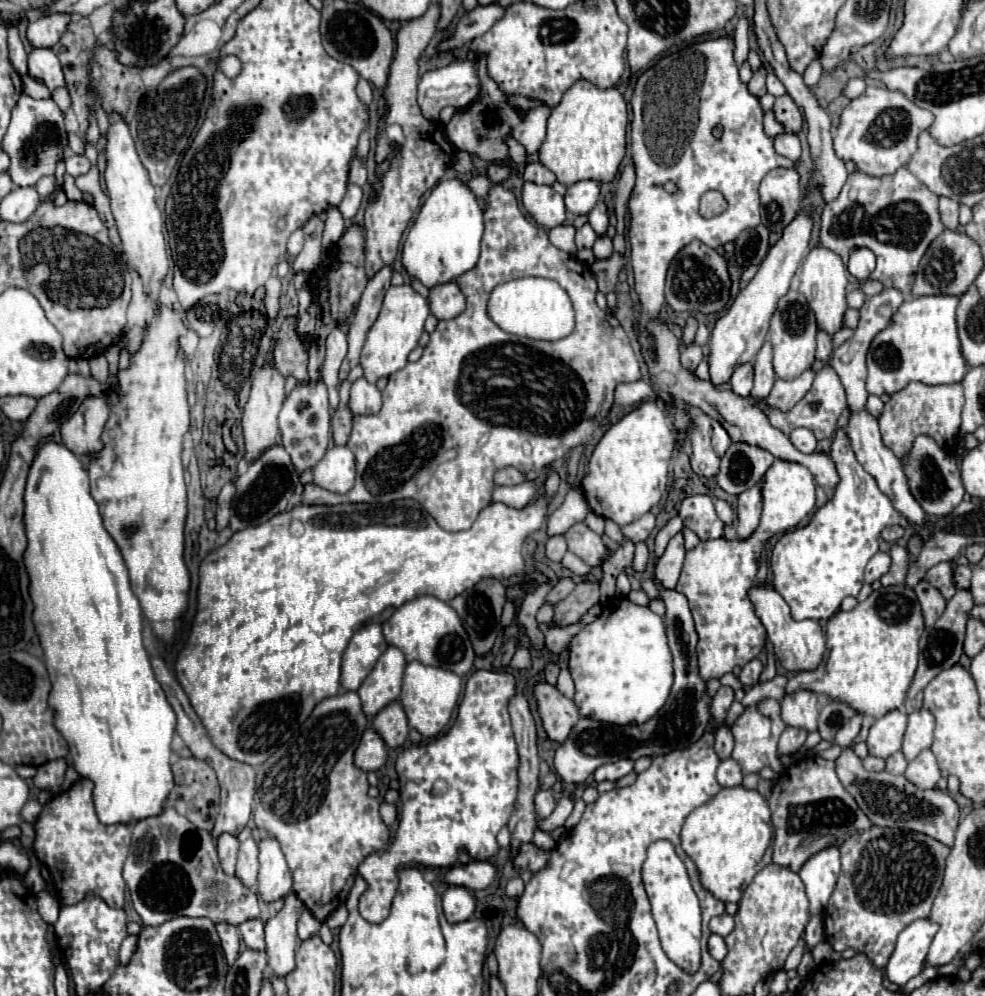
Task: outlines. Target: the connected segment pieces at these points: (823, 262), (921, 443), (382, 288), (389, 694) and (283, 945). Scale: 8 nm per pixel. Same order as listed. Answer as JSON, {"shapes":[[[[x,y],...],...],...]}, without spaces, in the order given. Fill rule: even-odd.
{"shapes":[[[[815,246],[803,262],[801,274],[799,274],[799,292],[807,298],[811,310],[815,312],[817,318],[817,328],[827,332],[831,338],[835,332],[839,332],[843,328],[843,314],[847,310],[847,270],[845,264],[841,262],[841,258],[827,250],[827,248],[819,248]]],[[[917,436],[915,444],[911,446],[911,452],[907,452],[907,456],[901,458],[901,466],[907,476],[909,490],[919,502],[919,506],[925,510],[925,514],[945,516],[963,500],[965,488],[959,476],[957,458],[945,448],[939,448],[939,444],[931,440],[931,436]]],[[[383,266],[367,284],[363,296],[361,296],[361,302],[355,310],[355,316],[353,316],[353,322],[349,326],[349,332],[347,332],[347,338],[349,338],[349,352],[339,368],[339,380],[345,380],[349,370],[355,368],[359,364],[359,356],[361,356],[361,348],[365,344],[365,336],[369,332],[369,328],[373,326],[379,310],[381,310],[381,302],[383,302],[383,296],[387,292],[387,288],[391,286],[391,272],[393,268],[391,266]]],[[[389,646],[377,660],[373,672],[359,688],[359,696],[363,702],[363,712],[367,716],[375,716],[387,704],[395,702],[401,694],[401,682],[405,672],[405,656],[399,648]]],[[[291,892],[285,898],[283,910],[265,924],[267,966],[279,978],[285,978],[295,970],[295,950],[299,946],[297,920],[301,910],[303,902]]]]}

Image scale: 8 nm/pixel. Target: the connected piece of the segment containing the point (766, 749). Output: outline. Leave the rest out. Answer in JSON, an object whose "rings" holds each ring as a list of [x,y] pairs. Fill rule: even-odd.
{"rings":[[[763,700],[757,706],[749,706],[735,720],[735,724],[731,726],[731,732],[735,736],[735,748],[733,748],[731,758],[741,766],[743,776],[757,774],[765,766],[771,766],[779,774],[785,770],[781,760],[777,758],[777,742],[779,742],[779,736],[781,736],[781,732],[785,728],[787,726],[781,720],[781,710],[779,710],[779,702],[777,700]]]}

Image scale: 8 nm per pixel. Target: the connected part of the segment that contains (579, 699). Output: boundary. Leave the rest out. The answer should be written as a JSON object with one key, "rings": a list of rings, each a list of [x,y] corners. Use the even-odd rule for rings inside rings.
{"rings":[[[611,598],[601,616],[587,624],[569,646],[569,672],[575,682],[575,706],[583,718],[593,718],[607,724],[643,724],[657,714],[665,704],[673,684],[673,658],[667,646],[663,618],[651,612],[647,606],[633,604],[627,598]]]}

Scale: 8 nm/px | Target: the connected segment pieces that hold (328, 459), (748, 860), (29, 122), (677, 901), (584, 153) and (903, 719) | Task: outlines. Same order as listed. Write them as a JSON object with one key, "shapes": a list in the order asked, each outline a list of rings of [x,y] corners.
{"shapes":[[[[333,446],[325,452],[323,460],[313,468],[313,484],[345,494],[355,482],[355,458],[347,446]]],[[[743,786],[719,790],[707,804],[691,812],[681,830],[681,848],[699,868],[699,880],[717,900],[737,902],[753,876],[771,864],[773,828],[767,800]]],[[[21,94],[19,104],[13,110],[11,124],[3,138],[1,148],[9,154],[11,166],[9,176],[15,186],[35,186],[41,176],[55,174],[55,164],[63,158],[67,146],[67,130],[59,106],[49,100],[35,100],[27,94]]],[[[667,840],[653,842],[647,850],[647,860],[645,860],[645,890],[653,908],[653,918],[659,928],[659,938],[663,952],[685,972],[693,974],[699,968],[701,962],[701,950],[699,950],[699,940],[701,940],[701,908],[699,900],[691,888],[687,870],[683,860],[675,854],[673,846]]],[[[587,80],[575,82],[553,108],[547,120],[547,136],[539,148],[539,160],[561,184],[571,186],[579,180],[607,184],[617,176],[625,156],[627,104],[617,88],[599,90]]],[[[891,710],[883,718],[875,720],[867,738],[869,754],[877,758],[887,758],[897,750],[901,750],[905,728],[907,728],[907,714],[903,710]]]]}

